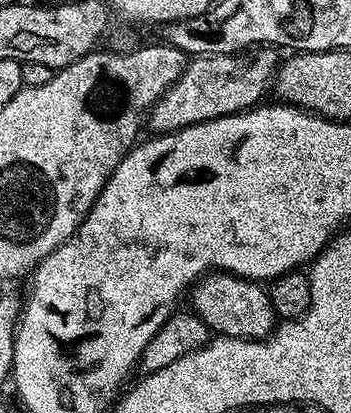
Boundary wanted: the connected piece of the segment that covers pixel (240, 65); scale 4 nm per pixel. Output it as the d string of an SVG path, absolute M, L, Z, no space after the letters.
M260 47L235 55L201 55L191 58L183 73L170 89L161 95L146 116L147 126L156 133L177 131L190 124L204 123L219 116L247 110L263 100L264 91L275 78L280 57L273 48Z

